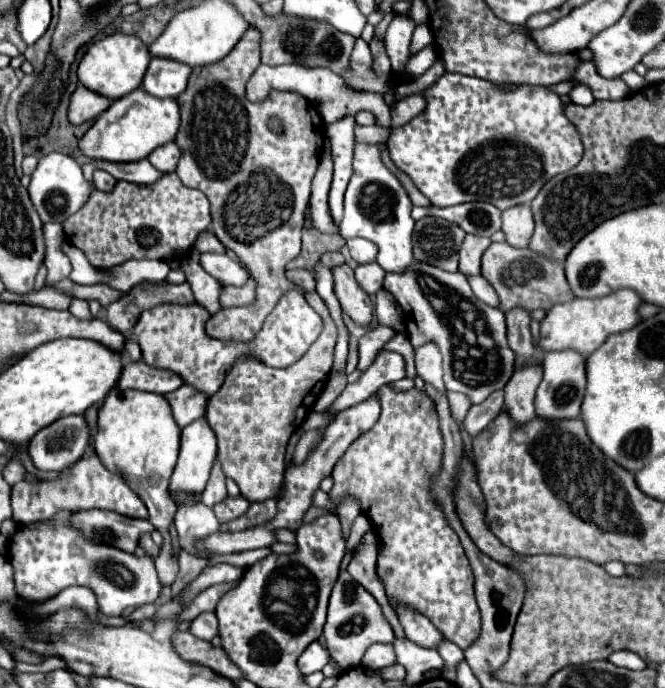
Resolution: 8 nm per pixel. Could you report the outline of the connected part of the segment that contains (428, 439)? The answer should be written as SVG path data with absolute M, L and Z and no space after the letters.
M384 386L376 390L376 398L382 406L378 424L374 424L368 432L354 440L344 456L340 456L340 460L334 464L334 486L328 496L336 508L346 496L352 496L360 504L360 512L368 516L368 520L376 528L374 532L378 534L378 538L382 538L376 572L386 588L388 600L392 604L396 602L400 606L418 610L420 614L428 616L450 642L468 648L468 644L472 644L472 640L480 636L480 612L474 598L474 576L456 532L448 526L440 504L430 492L432 478L442 468L444 456L444 440L438 424L436 406L426 392L416 388L398 392L390 386Z

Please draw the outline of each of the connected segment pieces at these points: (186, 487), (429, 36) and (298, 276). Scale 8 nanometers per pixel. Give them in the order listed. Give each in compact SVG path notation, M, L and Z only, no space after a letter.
M204 418L182 430L180 454L170 478L172 496L198 496L208 482L216 456L216 436Z
M422 22L416 26L414 30L414 38L412 38L412 54L416 54L418 50L422 50L424 46L428 46L430 42L434 40L434 34L432 34L432 28L428 22Z
M286 270L286 278L304 286L306 290L314 290L314 286L316 286L314 272L308 272L308 270Z

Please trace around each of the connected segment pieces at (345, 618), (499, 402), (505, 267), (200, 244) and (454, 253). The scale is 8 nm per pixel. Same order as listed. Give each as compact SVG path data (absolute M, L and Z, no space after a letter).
M342 570L334 584L334 590L330 596L330 606L328 606L328 620L324 626L324 638L326 638L328 652L344 670L360 666L360 660L362 660L364 652L368 650L368 646L372 646L376 642L392 642L394 640L392 626L384 618L380 604L374 600L374 596L362 584L358 584L348 574L348 570Z
M492 392L492 396L478 406L472 406L466 416L466 430L470 436L476 436L482 432L504 408L504 392Z
M508 242L490 244L488 252L482 256L482 276L494 286L500 296L500 310L508 312L512 308L524 310L550 310L554 304L562 304L574 298L566 284L564 266L548 256L540 256L530 248L512 248Z
M202 232L196 240L196 246L194 246L198 252L212 252L212 254L226 254L226 248L222 246L222 242L212 236L212 234L206 234Z
M426 216L414 226L414 258L448 272L458 270L458 250L466 232L448 220Z

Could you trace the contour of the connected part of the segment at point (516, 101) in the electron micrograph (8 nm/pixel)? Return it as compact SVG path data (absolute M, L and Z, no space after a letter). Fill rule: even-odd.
M444 72L442 78L438 78L432 86L428 86L426 90L422 90L420 94L426 100L426 108L424 112L420 112L418 116L414 116L410 122L406 122L404 126L392 128L390 138L386 142L388 152L392 162L396 164L396 168L400 168L402 172L406 172L410 176L410 180L414 182L414 186L434 204L434 206L454 206L454 204L462 204L462 202L472 202L472 200L488 200L490 204L494 204L500 210L506 210L510 206L516 204L528 204L536 198L536 194L540 192L540 188L556 174L568 172L570 168L574 168L578 164L578 160L582 160L582 152L584 146L580 144L580 134L576 132L576 126L564 116L564 104L560 100L560 96L556 92L552 92L548 86L532 86L532 84L506 84L508 90L500 90L496 82L484 80L484 78L474 78L474 76L462 76L462 74L454 74L454 72Z

